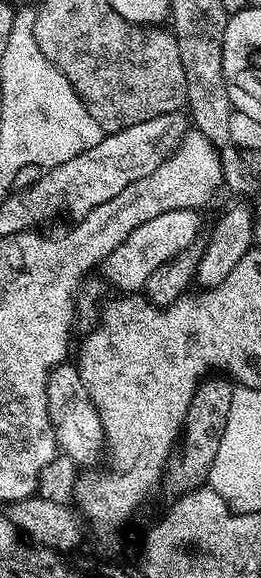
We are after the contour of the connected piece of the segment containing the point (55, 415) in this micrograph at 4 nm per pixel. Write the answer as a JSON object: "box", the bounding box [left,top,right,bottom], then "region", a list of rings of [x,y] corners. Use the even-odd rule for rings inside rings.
{"box":[47,363,107,467],"region":[[[65,363],[52,369],[47,383],[47,413],[54,427],[57,446],[65,456],[74,459],[82,467],[95,466],[92,464],[98,462],[100,457],[103,458],[107,446],[105,428],[86,389],[84,377],[75,364]]]}

